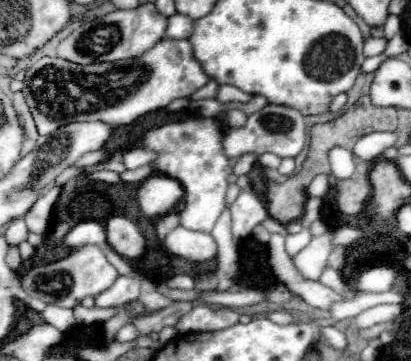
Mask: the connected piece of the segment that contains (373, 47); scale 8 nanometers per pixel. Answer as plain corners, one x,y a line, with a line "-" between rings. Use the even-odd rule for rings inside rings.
368,37
368,39
364,41
364,55
366,55
366,57
380,55
380,53
384,53
384,49
386,49
386,39

